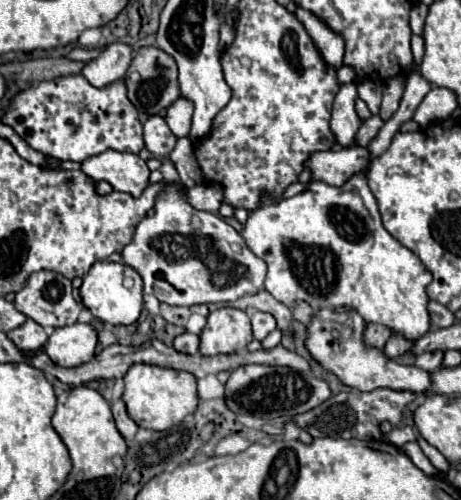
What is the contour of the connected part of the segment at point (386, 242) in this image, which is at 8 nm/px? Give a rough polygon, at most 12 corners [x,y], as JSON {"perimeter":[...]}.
{"perimeter":[[366,175],[264,203],[242,237],[264,289],[432,329],[422,261]]}

